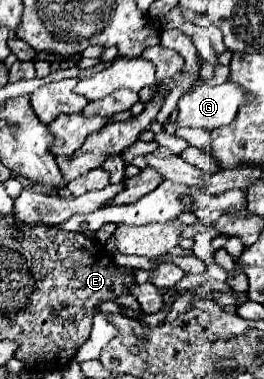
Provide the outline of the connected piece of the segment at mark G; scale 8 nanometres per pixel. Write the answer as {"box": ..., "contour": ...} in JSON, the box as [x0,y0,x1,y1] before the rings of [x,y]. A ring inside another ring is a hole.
{"box":[177,82,247,130],"contour":[[[203,82],[181,96],[177,106],[177,122],[179,126],[215,130],[231,124],[245,100],[247,94],[235,82],[225,82],[219,86],[209,86]]]}

